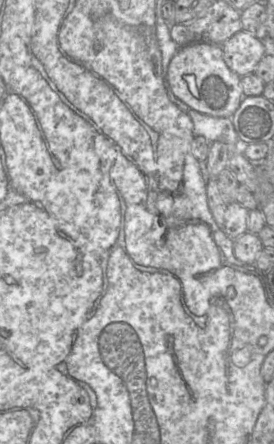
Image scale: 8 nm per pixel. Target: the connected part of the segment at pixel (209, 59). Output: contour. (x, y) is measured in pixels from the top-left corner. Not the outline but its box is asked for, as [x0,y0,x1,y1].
[168,42,244,117]

